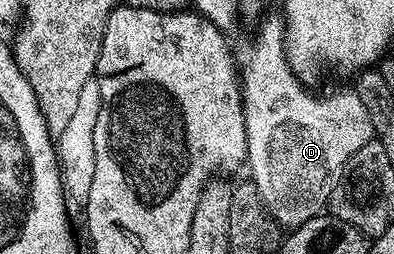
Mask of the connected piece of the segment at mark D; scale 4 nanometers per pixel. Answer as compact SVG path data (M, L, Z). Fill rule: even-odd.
M266 17L257 24L258 32L254 35L254 40L240 51L240 82L242 84L242 112L244 113L244 125L246 126L246 163L250 167L249 178L256 185L258 196L262 199L262 204L266 207L266 212L276 220L279 227L283 229L293 229L304 225L312 217L323 214L327 210L330 194L338 178L342 175L344 165L350 160L350 155L356 153L356 149L364 149L375 138L372 129L372 121L368 121L368 109L364 109L364 101L352 89L346 91L334 91L331 95L313 95L305 87L303 80L290 67L290 62L286 60L286 25L281 18L270 19Z

